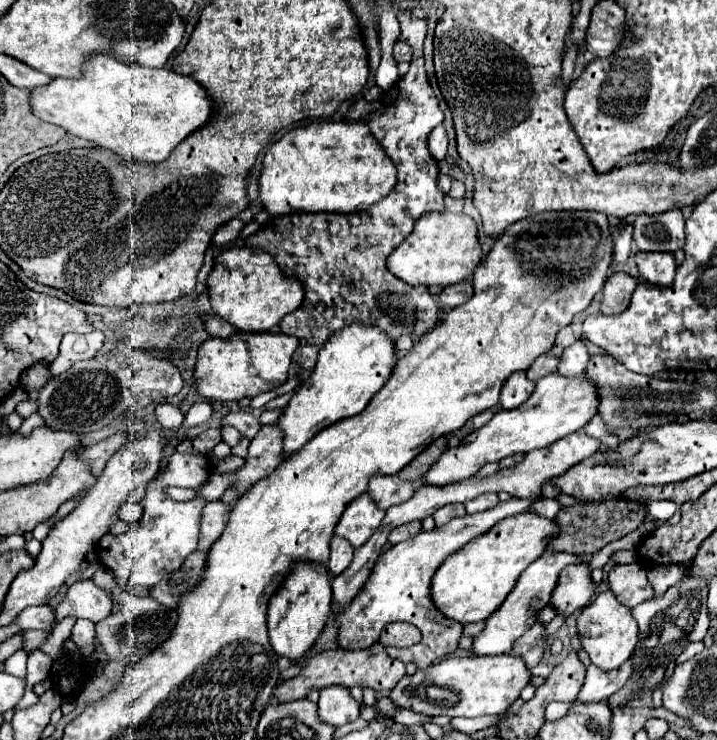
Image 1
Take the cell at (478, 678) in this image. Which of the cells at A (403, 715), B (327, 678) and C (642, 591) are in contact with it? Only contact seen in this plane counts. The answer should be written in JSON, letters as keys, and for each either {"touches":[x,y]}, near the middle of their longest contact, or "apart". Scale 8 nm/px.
{"A":{"touches":[416,712]},"B":{"touches":[398,682]},"C":"apart"}

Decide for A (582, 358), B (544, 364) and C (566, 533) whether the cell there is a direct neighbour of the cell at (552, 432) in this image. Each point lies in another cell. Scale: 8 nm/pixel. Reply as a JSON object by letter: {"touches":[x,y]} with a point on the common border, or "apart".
{"A":{"touches":[569,377]},"B":{"touches":[545,376]},"C":"apart"}

